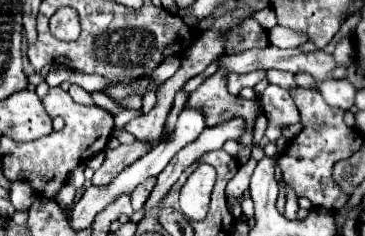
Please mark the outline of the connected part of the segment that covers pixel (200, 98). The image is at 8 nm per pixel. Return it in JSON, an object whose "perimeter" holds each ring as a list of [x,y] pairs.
{"perimeter":[[[220,69],[210,75],[192,95],[186,107],[200,107],[204,111],[206,125],[218,125],[232,117],[254,117],[258,107],[248,99],[234,99],[228,91],[228,71]]]}

